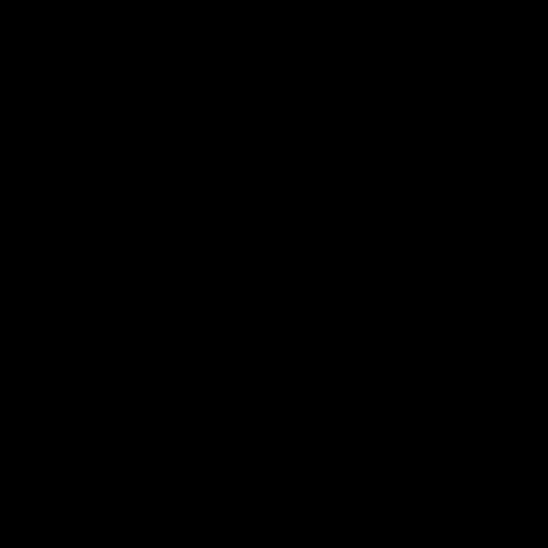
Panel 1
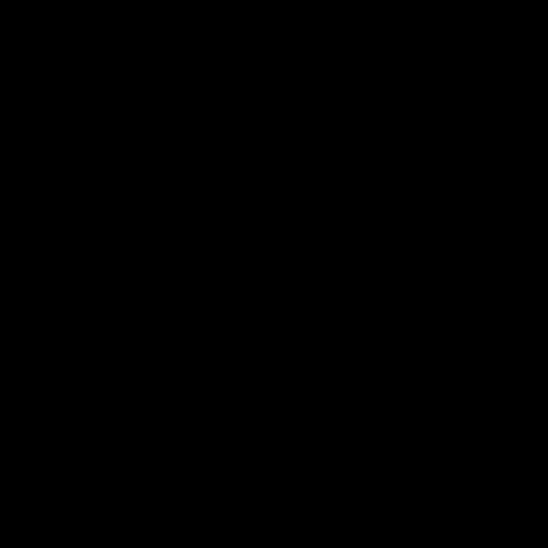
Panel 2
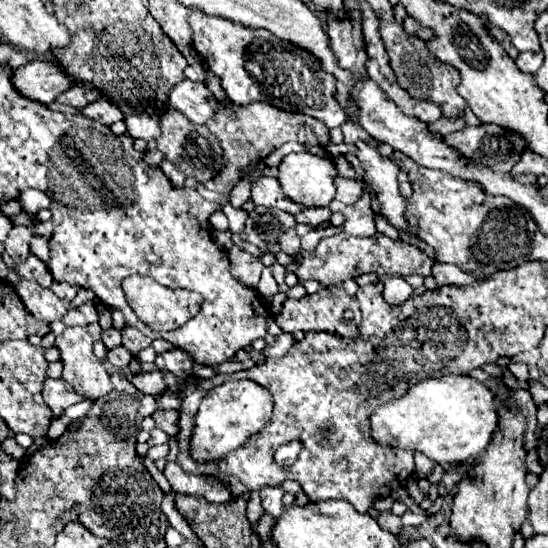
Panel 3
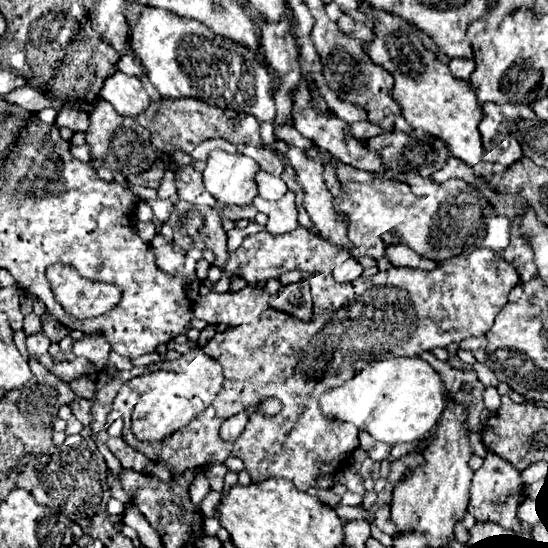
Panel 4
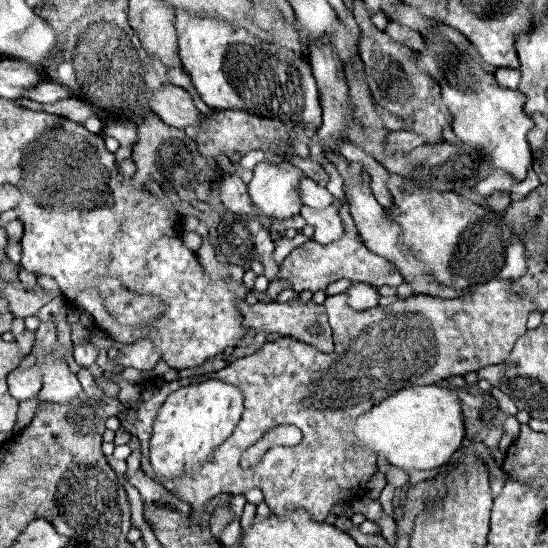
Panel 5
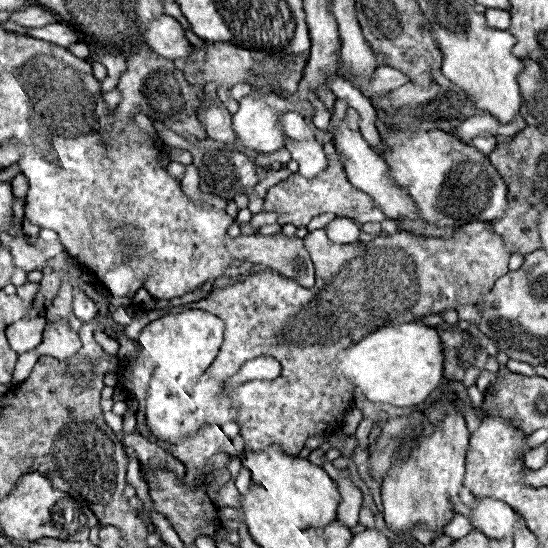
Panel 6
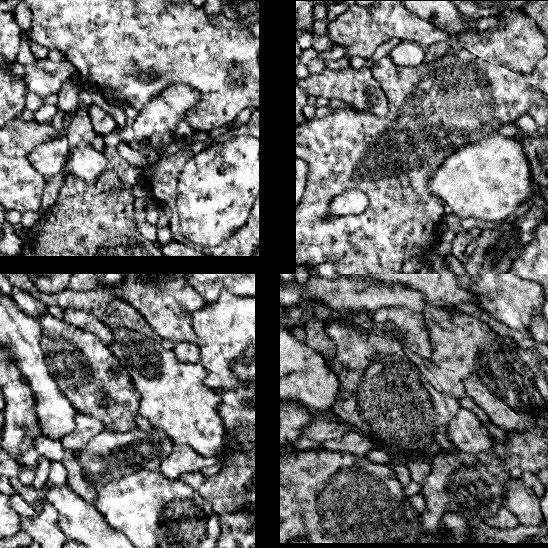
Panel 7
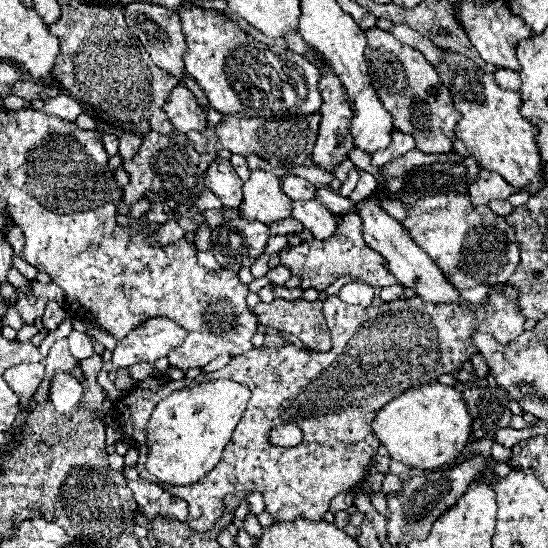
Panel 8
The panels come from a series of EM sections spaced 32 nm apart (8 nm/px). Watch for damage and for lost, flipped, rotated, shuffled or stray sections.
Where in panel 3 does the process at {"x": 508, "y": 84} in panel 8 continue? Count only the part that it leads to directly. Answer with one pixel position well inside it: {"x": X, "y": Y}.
{"x": 529, "y": 62}

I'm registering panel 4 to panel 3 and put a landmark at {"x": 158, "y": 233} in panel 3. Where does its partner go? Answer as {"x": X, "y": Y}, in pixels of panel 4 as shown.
{"x": 83, "y": 223}

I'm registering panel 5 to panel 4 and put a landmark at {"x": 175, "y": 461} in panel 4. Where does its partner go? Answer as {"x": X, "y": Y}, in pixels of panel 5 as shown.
{"x": 194, "y": 491}

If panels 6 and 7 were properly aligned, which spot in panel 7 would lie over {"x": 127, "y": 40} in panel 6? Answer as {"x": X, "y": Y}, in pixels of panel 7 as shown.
{"x": 426, "y": 440}

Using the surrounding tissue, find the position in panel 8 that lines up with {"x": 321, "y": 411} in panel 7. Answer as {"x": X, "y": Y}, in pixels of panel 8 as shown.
{"x": 37, "y": 72}

